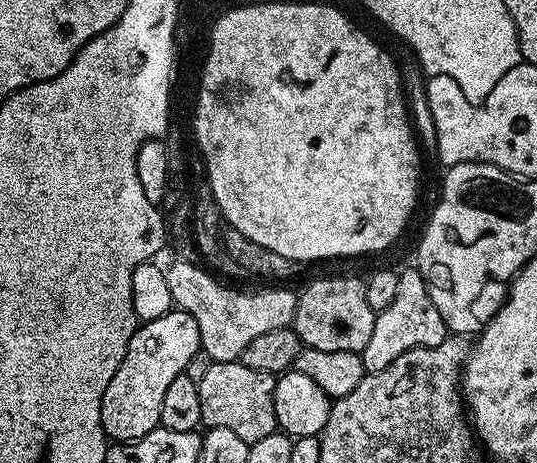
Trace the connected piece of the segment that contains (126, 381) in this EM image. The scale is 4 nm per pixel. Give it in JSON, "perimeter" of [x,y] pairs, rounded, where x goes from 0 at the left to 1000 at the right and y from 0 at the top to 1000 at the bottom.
{"perimeter":[[[331,665],[318,667],[307,683],[292,683],[292,691],[261,702],[240,734],[225,795],[218,795],[210,821],[203,821],[203,834],[196,838],[188,916],[201,948],[222,959],[248,955],[291,929],[300,898],[300,862],[315,829],[322,829],[330,812],[345,808],[352,778],[374,752],[372,734],[367,691],[359,691],[352,674]]]}

